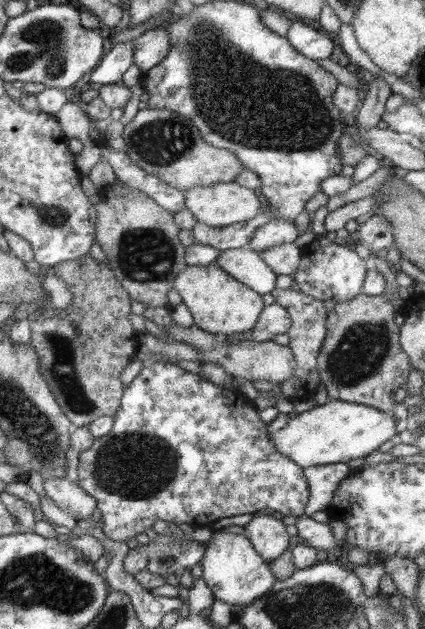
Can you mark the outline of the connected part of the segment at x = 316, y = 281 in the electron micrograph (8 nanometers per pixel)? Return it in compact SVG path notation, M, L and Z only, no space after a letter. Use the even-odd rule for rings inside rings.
M316 237L303 245L300 269L292 273L294 288L301 293L319 301L349 301L364 291L365 259L361 259L355 251L345 245L337 245L331 239Z

